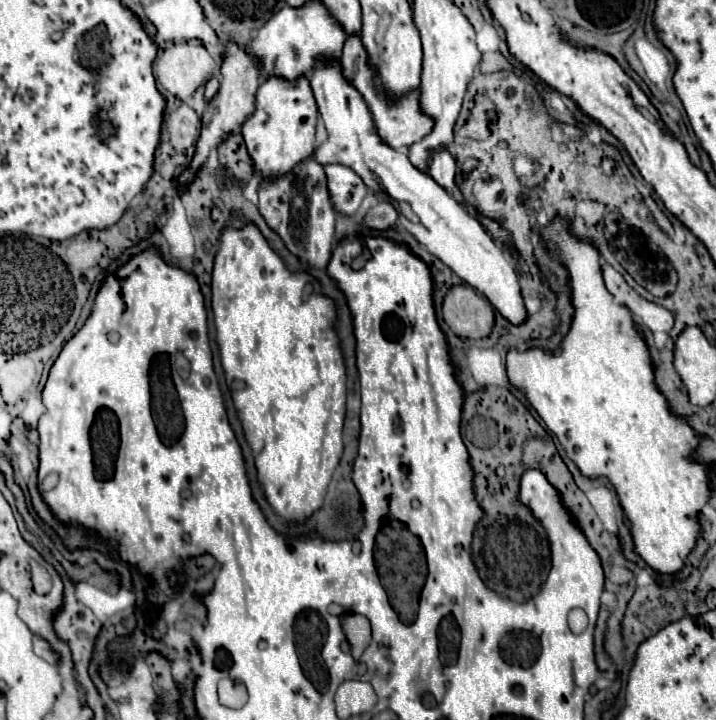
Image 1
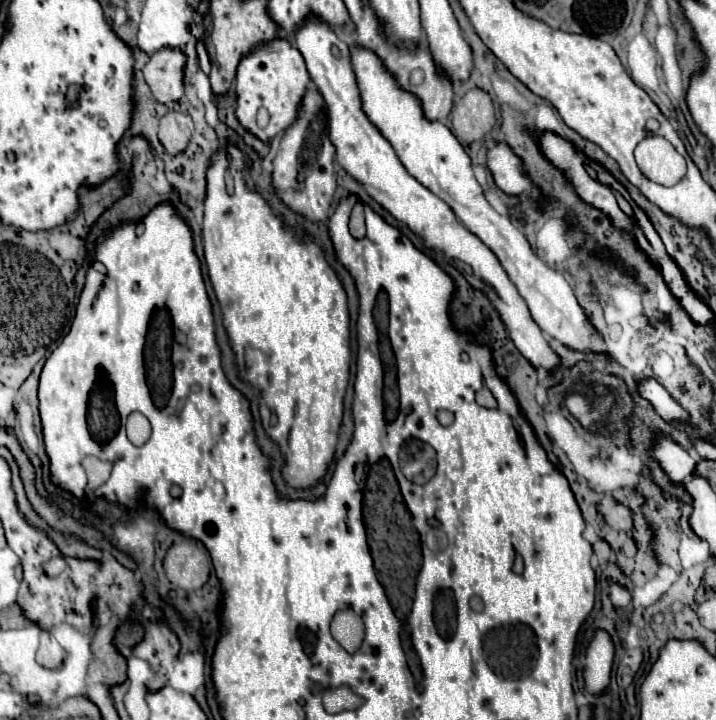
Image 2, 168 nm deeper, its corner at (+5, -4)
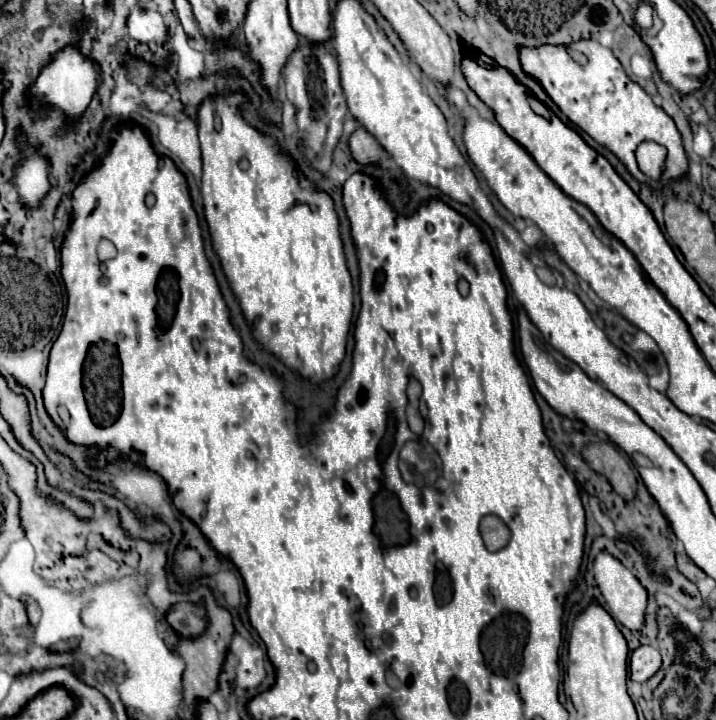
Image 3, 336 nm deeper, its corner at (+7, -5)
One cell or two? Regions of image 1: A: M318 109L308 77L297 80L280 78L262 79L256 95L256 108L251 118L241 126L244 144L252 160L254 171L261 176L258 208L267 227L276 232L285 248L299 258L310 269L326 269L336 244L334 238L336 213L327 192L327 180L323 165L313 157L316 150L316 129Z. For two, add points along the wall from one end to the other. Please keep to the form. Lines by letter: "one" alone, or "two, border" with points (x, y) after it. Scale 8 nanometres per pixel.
A: two, border (312, 157), (301, 161), (286, 175), (274, 177), (261, 184)

